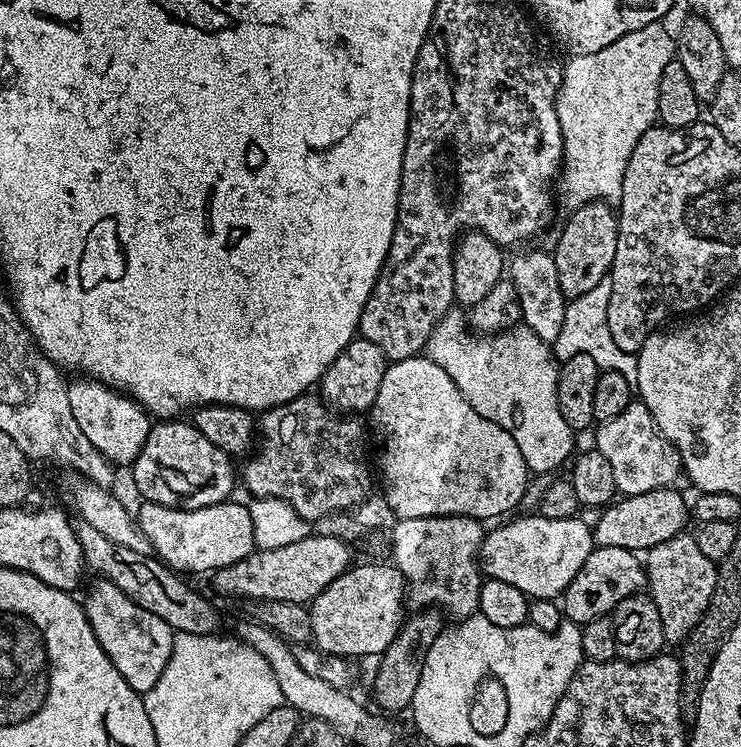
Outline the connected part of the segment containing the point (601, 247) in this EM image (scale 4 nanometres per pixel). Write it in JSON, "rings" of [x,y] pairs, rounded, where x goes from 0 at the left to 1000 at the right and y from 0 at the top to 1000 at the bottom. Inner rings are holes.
{"rings":[[[802,268],[796,273],[787,273],[784,278],[771,280],[768,289],[772,290],[762,297],[745,337],[753,356],[753,383],[758,383],[762,399],[788,394],[807,382],[815,369],[822,368],[834,329],[834,289],[825,272]]]}

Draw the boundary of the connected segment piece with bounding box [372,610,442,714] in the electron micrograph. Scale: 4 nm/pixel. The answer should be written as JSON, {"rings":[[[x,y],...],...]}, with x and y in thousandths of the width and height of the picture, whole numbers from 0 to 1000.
{"rings":[[[567,817],[563,825],[552,823],[541,834],[540,846],[526,859],[518,877],[511,880],[513,896],[507,900],[507,912],[502,916],[502,932],[514,954],[540,953],[555,949],[559,924],[564,924],[564,908],[570,908],[570,892],[580,865],[596,845],[595,821],[588,817]]]}

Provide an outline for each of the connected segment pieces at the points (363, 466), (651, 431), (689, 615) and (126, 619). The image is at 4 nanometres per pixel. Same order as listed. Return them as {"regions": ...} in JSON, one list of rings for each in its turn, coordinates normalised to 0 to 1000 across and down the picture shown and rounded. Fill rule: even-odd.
{"regions":[[[[412,527],[372,546],[360,548],[348,562],[348,598],[328,617],[329,648],[341,665],[378,668],[414,699],[437,696],[468,680],[479,681],[499,659],[497,610],[491,606],[491,573],[480,564],[484,561],[470,554],[455,554],[444,548],[436,534],[422,530]]],[[[856,538],[845,544],[834,560],[808,569],[803,578],[803,604],[810,605],[818,618],[823,618],[823,629],[829,632],[829,651],[838,665],[900,653],[911,649],[912,641],[919,641],[920,622],[915,602],[891,580],[870,541]]],[[[919,715],[874,735],[872,740],[872,787],[883,811],[888,814],[888,827],[893,830],[893,849],[903,863],[916,865],[942,838],[966,783],[968,751],[953,747],[942,736],[938,716]]],[[[135,774],[128,779],[131,782],[120,790],[119,799],[112,799],[111,803],[116,827],[132,854],[138,870],[146,877],[148,886],[154,886],[159,902],[165,902],[165,908],[170,908],[170,913],[181,925],[190,929],[200,926],[213,913],[213,908],[219,908],[219,897],[224,897],[224,886],[229,886],[235,842],[224,833],[219,833],[219,827],[213,827],[213,822],[182,809],[165,788],[150,782],[147,776]]]]}

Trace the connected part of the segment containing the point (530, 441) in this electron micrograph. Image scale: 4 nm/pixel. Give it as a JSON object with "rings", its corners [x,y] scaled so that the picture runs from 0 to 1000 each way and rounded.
{"rings":[[[606,415],[586,436],[578,454],[575,474],[582,482],[591,485],[591,490],[596,490],[596,495],[602,495],[607,506],[613,506],[618,522],[626,525],[629,538],[634,538],[634,544],[640,544],[640,549],[645,549],[650,560],[677,570],[677,576],[683,576],[683,581],[694,586],[699,602],[704,602],[704,613],[714,633],[745,635],[749,633],[749,627],[758,625],[761,620],[762,625],[768,620],[773,609],[775,574],[767,569],[764,560],[758,560],[758,549],[753,549],[756,494],[744,465],[726,452],[726,447],[706,436],[663,447],[634,447],[628,424],[619,416]]]}

